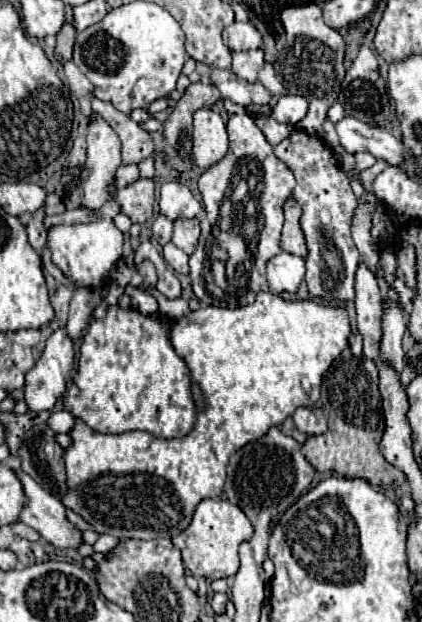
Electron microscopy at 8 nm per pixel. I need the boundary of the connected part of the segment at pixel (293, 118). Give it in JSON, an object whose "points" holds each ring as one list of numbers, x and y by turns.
{"points":[[282,96,272,110,272,118,284,124,298,124,308,114,308,100,304,96]]}

